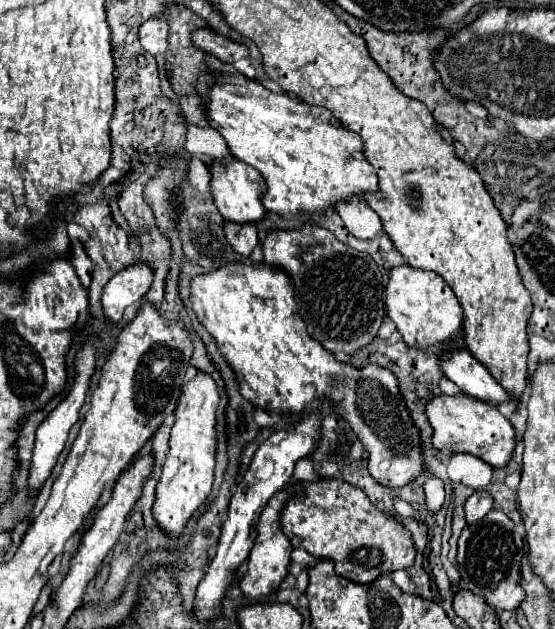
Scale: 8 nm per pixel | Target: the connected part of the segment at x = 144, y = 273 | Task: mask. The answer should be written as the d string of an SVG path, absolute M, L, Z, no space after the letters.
M135 262L117 272L103 290L101 304L107 324L115 326L123 320L127 306L139 302L153 282L153 268L147 262Z

